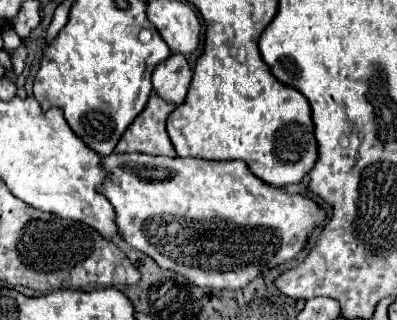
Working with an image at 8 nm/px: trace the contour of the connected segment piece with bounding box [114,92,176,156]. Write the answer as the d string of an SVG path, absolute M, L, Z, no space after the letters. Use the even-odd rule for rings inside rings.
M152 92L146 108L126 128L114 152L144 152L144 154L176 156L176 150L172 148L172 142L166 132L166 118L174 108L176 104L162 100L156 92Z

